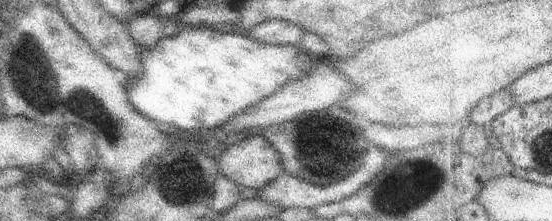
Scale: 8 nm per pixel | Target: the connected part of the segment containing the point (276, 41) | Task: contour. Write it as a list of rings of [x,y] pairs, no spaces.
[[[272,19],[256,25],[249,30],[249,36],[255,41],[271,45],[301,46],[306,33],[291,22],[282,19]]]

